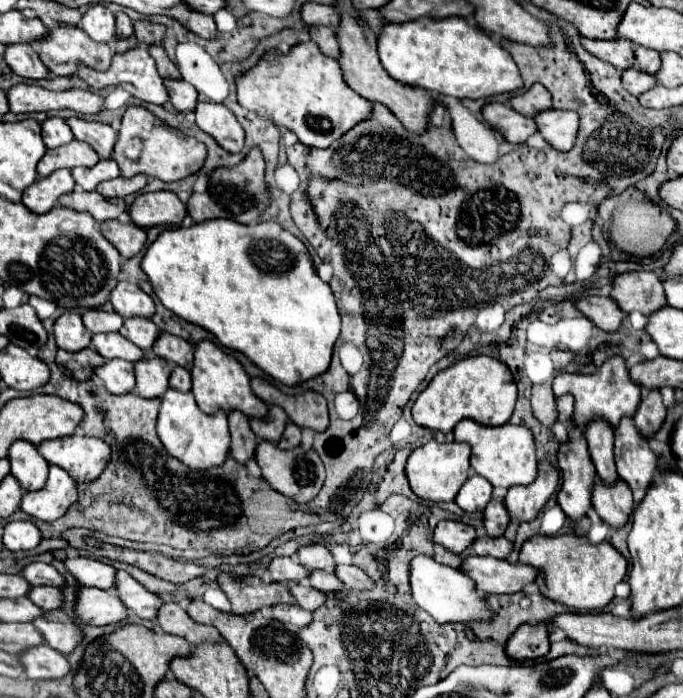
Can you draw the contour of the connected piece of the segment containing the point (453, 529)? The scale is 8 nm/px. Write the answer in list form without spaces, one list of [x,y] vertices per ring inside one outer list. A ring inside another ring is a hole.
[[[442,520],[442,522],[438,522],[438,526],[434,530],[434,542],[446,546],[448,550],[452,550],[456,554],[464,552],[464,548],[470,546],[474,538],[476,538],[476,530],[468,524],[456,522],[456,520]]]

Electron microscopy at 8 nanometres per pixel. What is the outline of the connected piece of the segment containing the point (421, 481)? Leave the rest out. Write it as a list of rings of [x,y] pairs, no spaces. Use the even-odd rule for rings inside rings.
[[[430,440],[428,444],[416,448],[406,464],[408,482],[416,496],[432,502],[452,502],[462,488],[462,482],[466,482],[472,476],[470,466],[470,446],[458,444],[458,442],[436,442]]]

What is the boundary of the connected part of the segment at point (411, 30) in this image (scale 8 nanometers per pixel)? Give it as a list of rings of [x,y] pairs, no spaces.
[[[422,16],[408,22],[398,22],[398,28],[394,28],[394,24],[386,24],[378,34],[378,56],[388,74],[398,82],[460,100],[514,92],[522,86],[518,66],[510,58],[510,52],[492,38],[486,38],[484,30],[458,16]]]

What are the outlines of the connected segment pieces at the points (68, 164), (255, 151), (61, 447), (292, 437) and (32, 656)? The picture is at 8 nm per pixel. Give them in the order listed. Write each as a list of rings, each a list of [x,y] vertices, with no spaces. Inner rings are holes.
[[[72,140],[66,146],[50,148],[38,162],[38,176],[48,176],[58,168],[76,168],[76,166],[94,166],[98,162],[98,154],[90,144],[80,140]]]
[[[254,146],[242,162],[236,166],[220,166],[208,176],[208,192],[194,192],[186,204],[194,222],[210,218],[230,218],[242,224],[258,224],[262,214],[272,202],[272,194],[264,180],[264,158],[258,146]]]
[[[84,434],[46,440],[38,450],[50,464],[64,466],[76,482],[96,480],[110,460],[110,446],[102,438]]]
[[[288,422],[286,428],[284,428],[284,436],[278,440],[278,446],[280,448],[290,448],[290,446],[298,444],[300,442],[300,432],[302,432],[302,428],[298,428],[294,422]]]
[[[42,644],[42,646],[32,646],[24,652],[18,654],[24,672],[28,678],[36,678],[36,680],[46,680],[46,678],[62,678],[64,674],[68,674],[70,664],[66,660],[64,654],[60,654],[58,650]]]

